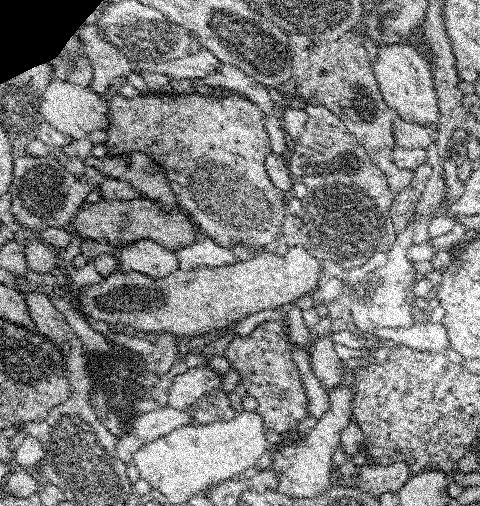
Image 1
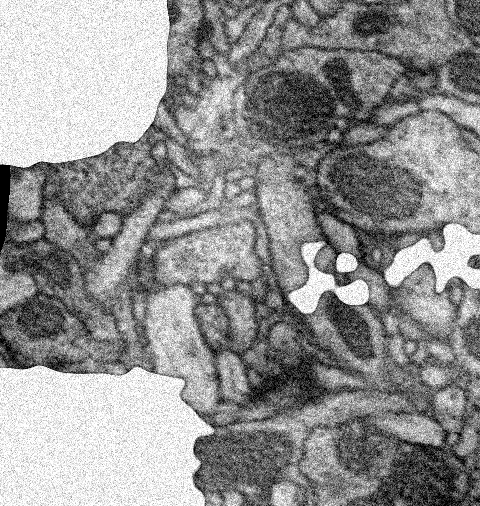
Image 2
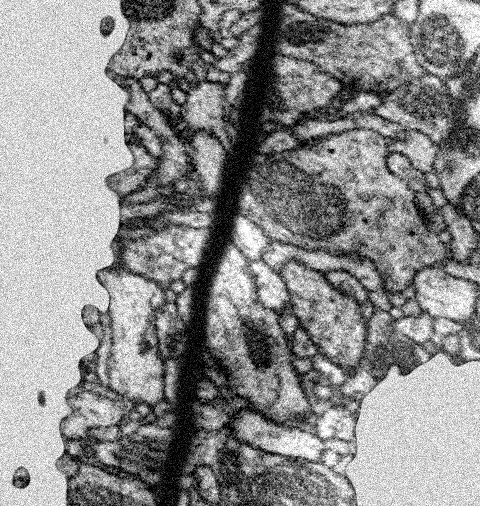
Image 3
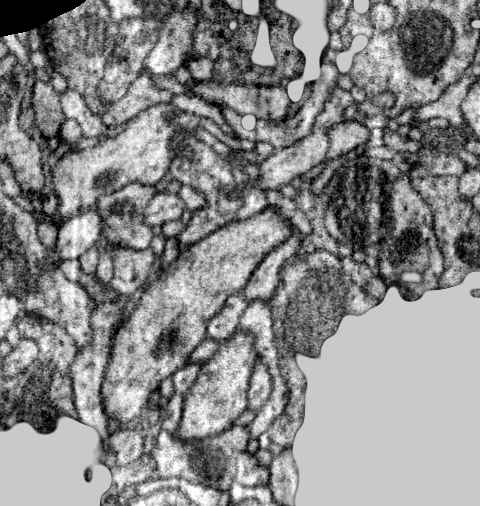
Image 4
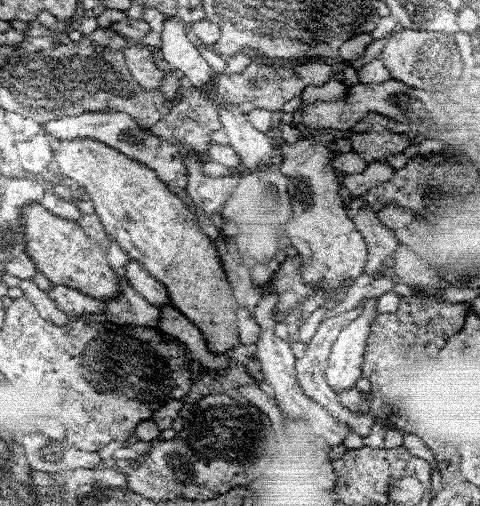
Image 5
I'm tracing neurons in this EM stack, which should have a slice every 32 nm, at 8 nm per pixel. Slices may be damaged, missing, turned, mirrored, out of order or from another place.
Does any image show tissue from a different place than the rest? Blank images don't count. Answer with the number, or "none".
none

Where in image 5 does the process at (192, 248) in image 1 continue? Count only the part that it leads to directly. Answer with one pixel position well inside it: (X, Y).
(172, 322)

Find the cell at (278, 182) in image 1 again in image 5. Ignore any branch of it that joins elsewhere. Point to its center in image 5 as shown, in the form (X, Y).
(163, 417)

